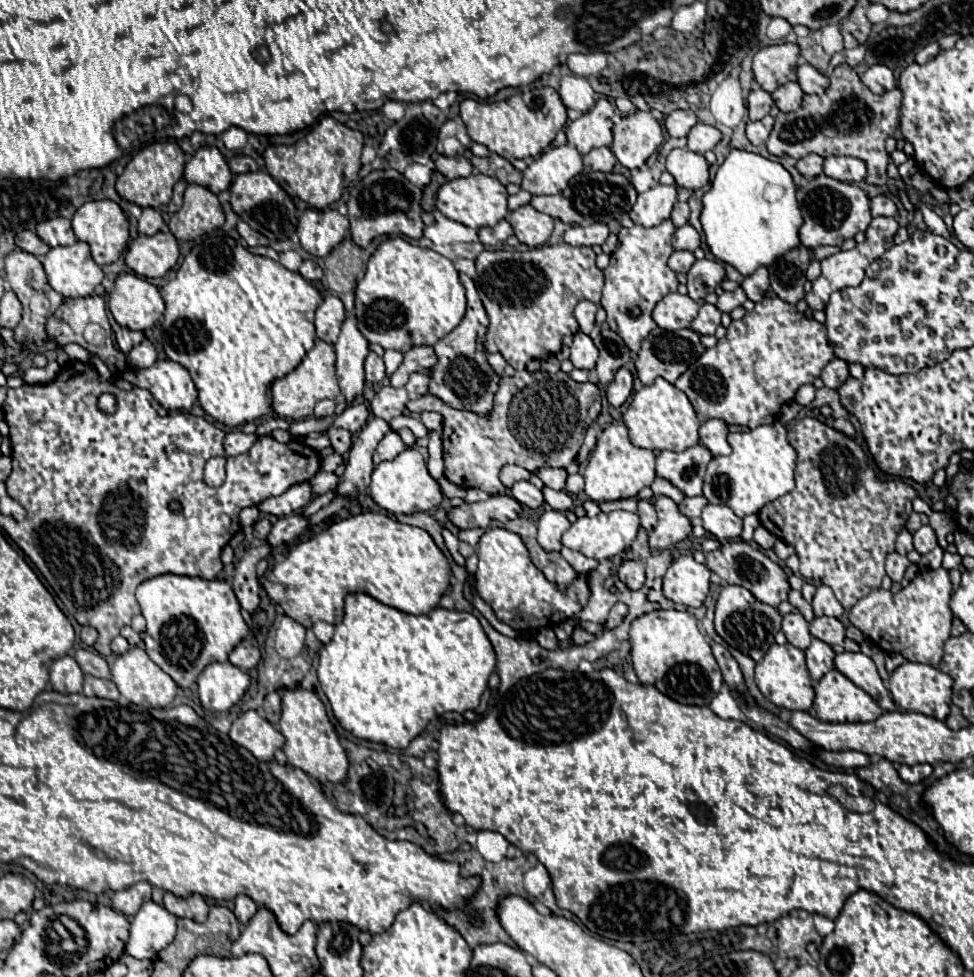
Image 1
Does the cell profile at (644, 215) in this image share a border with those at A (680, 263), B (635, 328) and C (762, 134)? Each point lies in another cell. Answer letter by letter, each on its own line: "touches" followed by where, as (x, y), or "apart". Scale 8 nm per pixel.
A: apart
B: touches (653, 226)
C: apart

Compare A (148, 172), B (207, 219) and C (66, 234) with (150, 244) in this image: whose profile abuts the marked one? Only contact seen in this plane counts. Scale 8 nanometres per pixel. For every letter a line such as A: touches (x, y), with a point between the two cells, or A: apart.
A: apart
B: touches (173, 236)
C: apart

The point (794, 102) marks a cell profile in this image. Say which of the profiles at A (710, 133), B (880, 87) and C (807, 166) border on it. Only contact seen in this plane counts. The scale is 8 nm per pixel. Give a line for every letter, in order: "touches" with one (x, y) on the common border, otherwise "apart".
A: apart
B: apart
C: apart

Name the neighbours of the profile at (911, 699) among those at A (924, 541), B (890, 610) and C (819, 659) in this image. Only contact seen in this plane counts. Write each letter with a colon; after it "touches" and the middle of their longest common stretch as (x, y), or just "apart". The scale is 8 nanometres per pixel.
A: apart
B: touches (922, 663)
C: apart

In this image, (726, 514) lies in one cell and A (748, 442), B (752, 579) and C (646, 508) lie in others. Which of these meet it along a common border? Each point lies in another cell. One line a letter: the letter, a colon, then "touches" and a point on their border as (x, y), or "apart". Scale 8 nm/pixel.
A: touches (727, 507)
B: touches (732, 540)
C: apart

